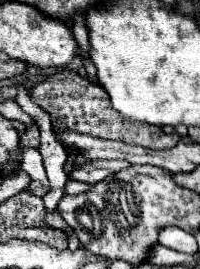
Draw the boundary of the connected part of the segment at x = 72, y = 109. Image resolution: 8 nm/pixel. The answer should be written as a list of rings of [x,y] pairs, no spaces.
[[[58,70],[56,74],[48,76],[42,84],[34,86],[30,90],[30,98],[44,108],[52,116],[52,124],[56,130],[76,130],[82,134],[90,134],[96,138],[104,140],[120,140],[126,144],[136,144],[144,148],[154,148],[154,150],[164,150],[172,148],[178,144],[180,136],[176,132],[164,134],[158,126],[146,126],[142,122],[126,122],[122,114],[118,114],[110,106],[110,98],[102,86],[90,82],[88,78],[78,76],[74,70]]]

